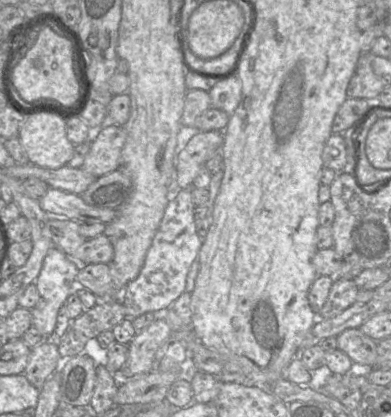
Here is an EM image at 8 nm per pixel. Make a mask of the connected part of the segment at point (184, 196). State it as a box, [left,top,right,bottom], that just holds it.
[120,188,202,319]

